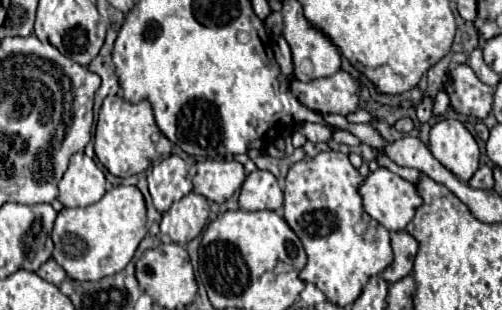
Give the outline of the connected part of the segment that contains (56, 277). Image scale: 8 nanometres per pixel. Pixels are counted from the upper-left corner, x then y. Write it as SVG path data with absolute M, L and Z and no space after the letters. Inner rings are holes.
M51 258L51 260L47 260L39 270L37 270L37 274L43 278L43 280L47 280L47 282L51 282L51 284L55 284L55 286L61 286L61 282L67 278L67 274L63 272L63 268Z

